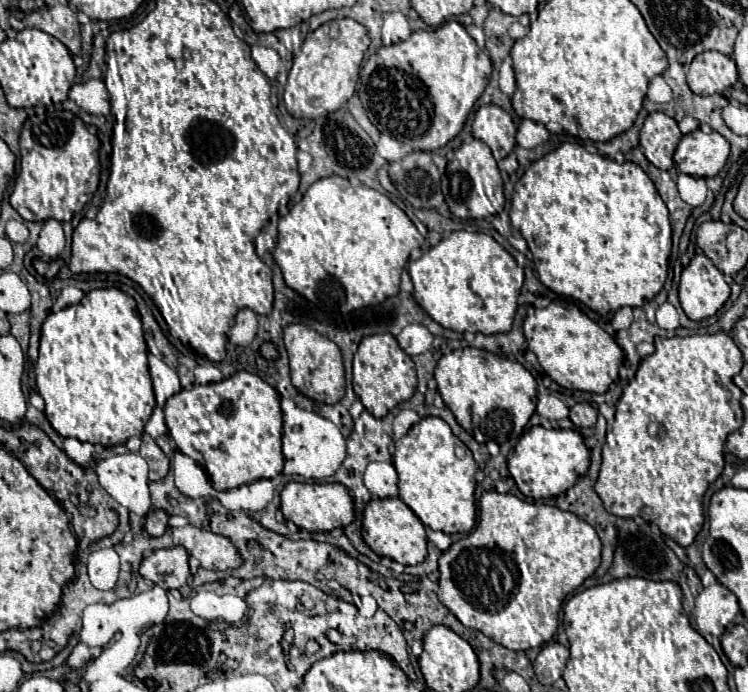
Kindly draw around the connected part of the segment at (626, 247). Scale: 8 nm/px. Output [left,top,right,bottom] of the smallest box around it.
[510,144,672,314]

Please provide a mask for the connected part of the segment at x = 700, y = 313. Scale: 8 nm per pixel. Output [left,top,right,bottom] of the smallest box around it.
[678,254,730,320]

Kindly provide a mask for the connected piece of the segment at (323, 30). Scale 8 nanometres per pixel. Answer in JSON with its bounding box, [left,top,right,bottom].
[284,20,370,118]

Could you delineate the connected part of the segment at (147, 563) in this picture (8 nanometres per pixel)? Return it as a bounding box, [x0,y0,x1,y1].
[140,546,190,590]

